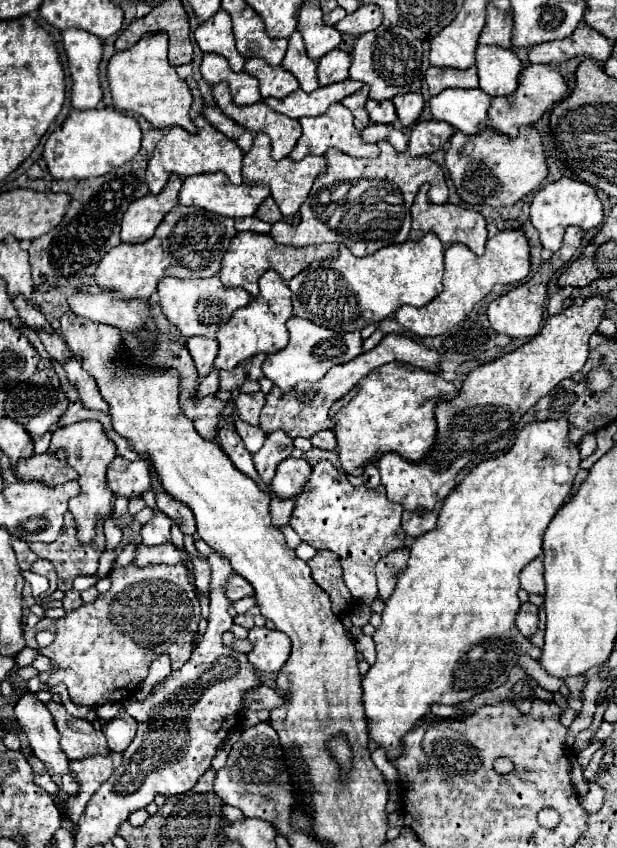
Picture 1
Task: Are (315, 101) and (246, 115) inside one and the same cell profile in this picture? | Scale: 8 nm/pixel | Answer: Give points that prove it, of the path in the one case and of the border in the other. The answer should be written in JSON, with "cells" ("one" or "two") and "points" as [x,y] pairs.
{"cells":"two","points":[[261,101],[265,102],[270,108],[272,108],[273,111],[279,112],[280,114],[284,114],[284,116],[288,116],[288,118],[299,119]]}

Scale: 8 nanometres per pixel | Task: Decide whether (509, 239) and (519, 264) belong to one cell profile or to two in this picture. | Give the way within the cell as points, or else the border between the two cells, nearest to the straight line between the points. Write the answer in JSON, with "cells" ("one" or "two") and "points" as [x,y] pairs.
{"cells":"one","points":[[514,263]]}

